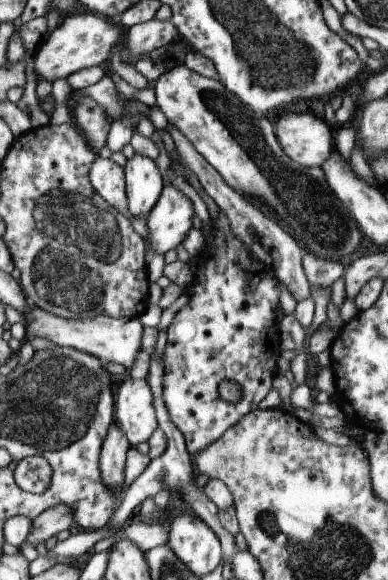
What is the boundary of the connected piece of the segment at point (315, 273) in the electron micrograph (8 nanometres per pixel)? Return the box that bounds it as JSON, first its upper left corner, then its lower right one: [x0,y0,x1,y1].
[300,250,345,287]

